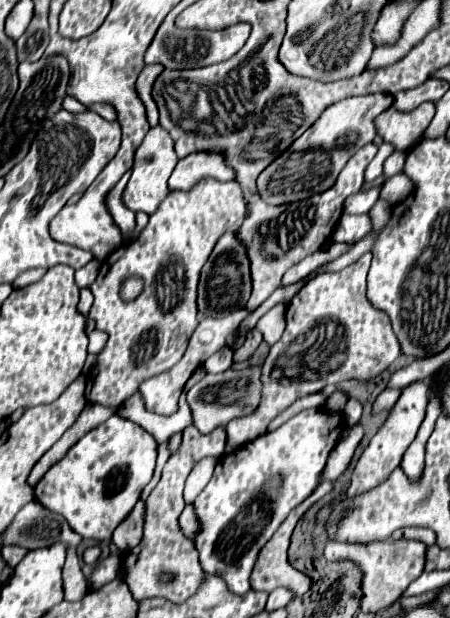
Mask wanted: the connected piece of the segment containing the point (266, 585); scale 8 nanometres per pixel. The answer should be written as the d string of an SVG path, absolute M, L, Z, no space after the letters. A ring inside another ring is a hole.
M322 480L320 482L320 486L308 496L308 500L304 500L298 508L294 508L294 512L290 512L290 516L284 520L284 524L278 528L278 532L270 538L270 542L262 548L262 552L258 554L258 560L256 560L256 566L254 566L254 570L252 570L252 576L250 576L250 584L252 584L252 588L254 590L264 590L264 592L272 592L274 588L280 588L280 586L284 586L284 588L290 588L296 596L304 596L308 590L310 590L310 584L312 584L312 580L306 576L306 574L302 574L302 572L298 572L296 568L292 568L292 564L288 562L288 546L290 546L290 536L292 536L292 532L294 532L294 528L296 528L296 524L298 524L298 520L304 516L304 512L314 504L314 502L318 502L322 496L326 496L328 492L332 492L332 488L334 488L334 484L330 482L330 480Z

